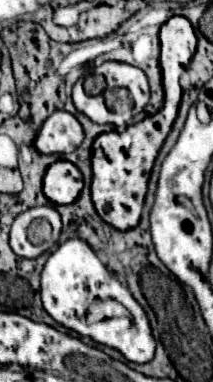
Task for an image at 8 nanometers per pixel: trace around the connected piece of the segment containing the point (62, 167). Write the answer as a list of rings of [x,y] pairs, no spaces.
[[[56,160],[44,176],[44,194],[54,204],[72,204],[82,190],[82,172],[68,160]]]

